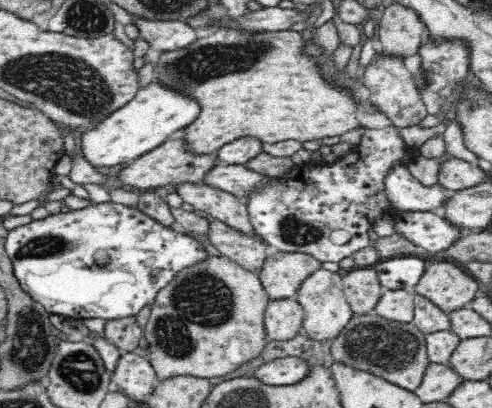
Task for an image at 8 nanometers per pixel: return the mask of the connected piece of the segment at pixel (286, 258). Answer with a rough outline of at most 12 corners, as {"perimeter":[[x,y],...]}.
{"perimeter":[[279,251],[258,275],[270,299],[295,298],[322,264],[312,254]]}

